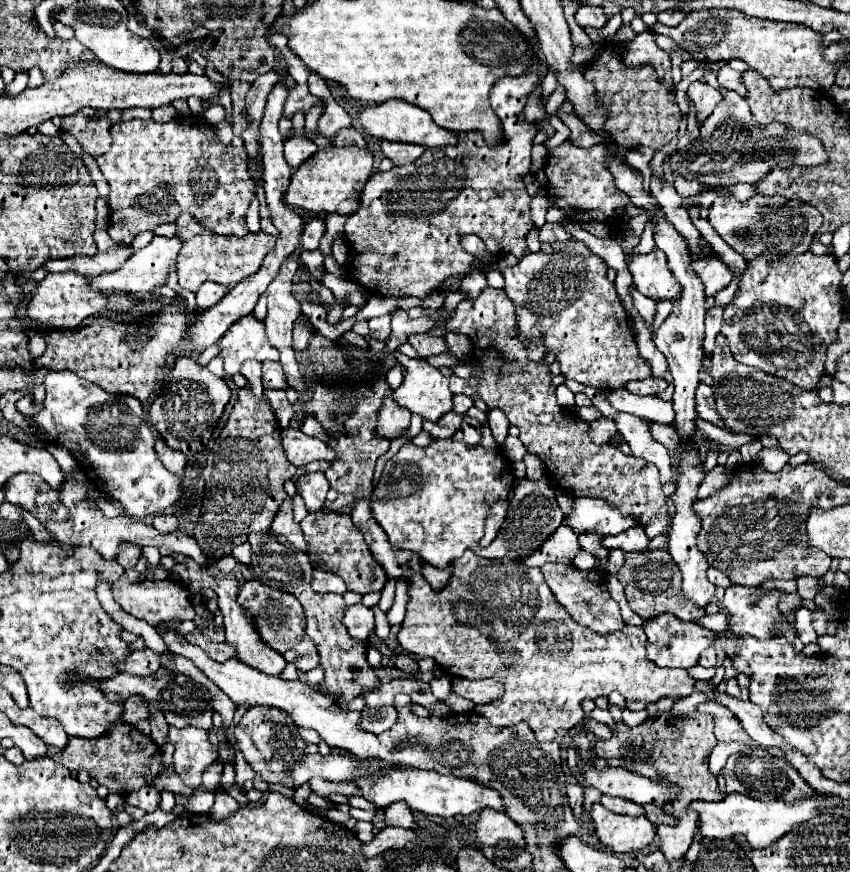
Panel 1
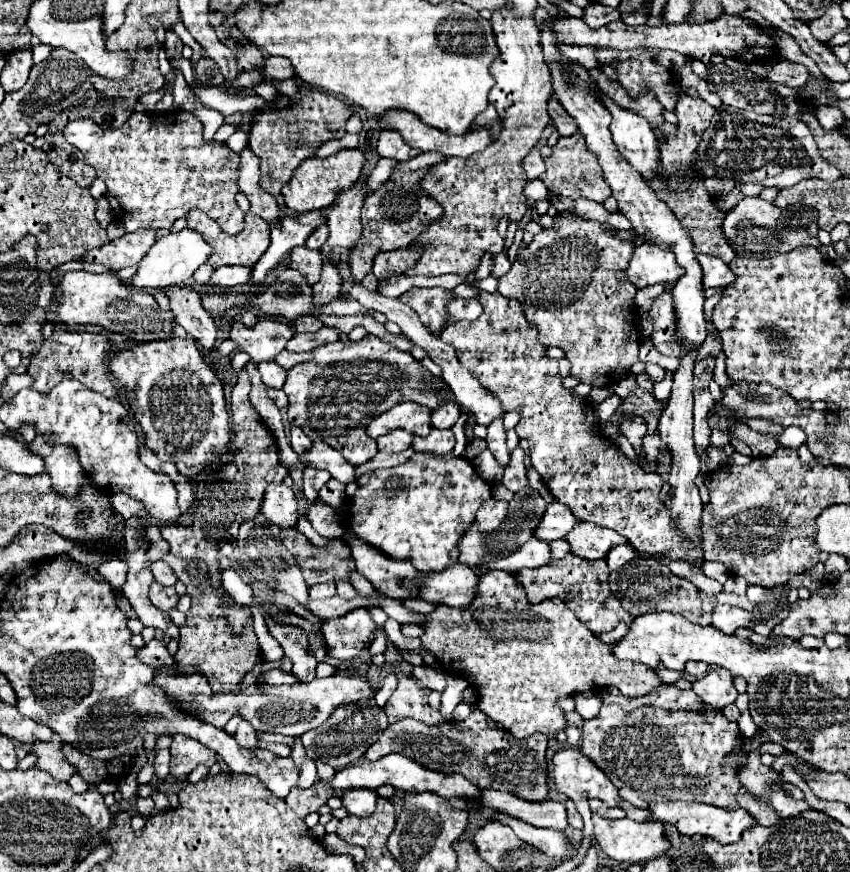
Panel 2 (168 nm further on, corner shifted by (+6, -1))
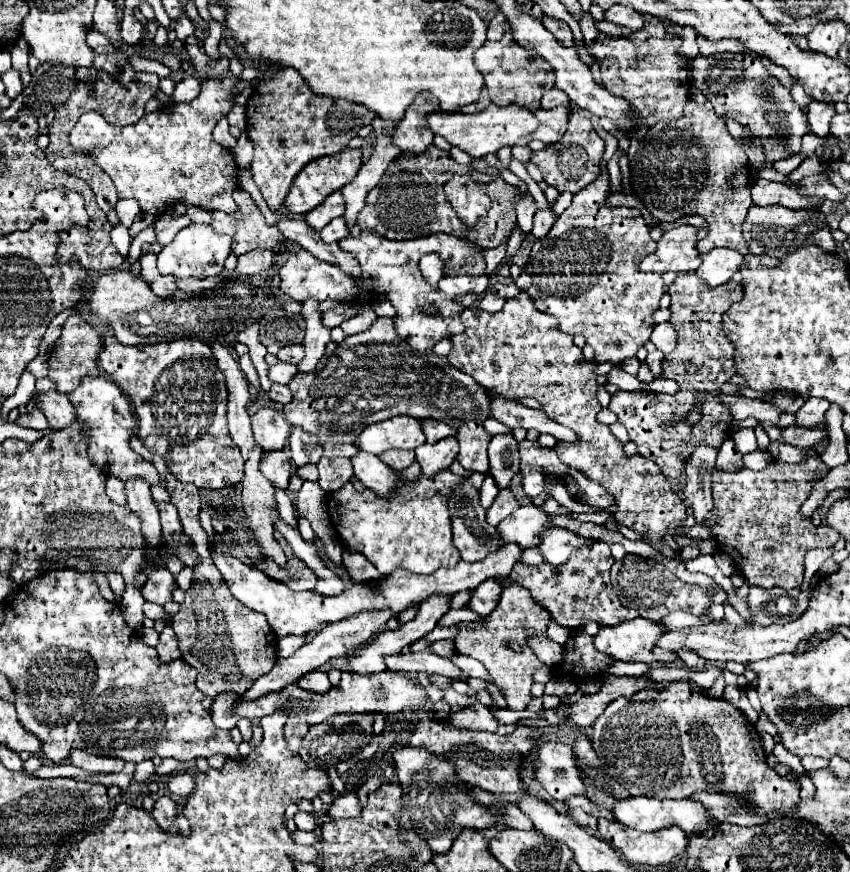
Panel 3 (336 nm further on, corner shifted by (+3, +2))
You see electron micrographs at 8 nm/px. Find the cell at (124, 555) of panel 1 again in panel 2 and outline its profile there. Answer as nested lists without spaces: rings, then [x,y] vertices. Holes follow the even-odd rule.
[[[111,560],[111,562],[103,562],[99,566],[99,574],[103,578],[107,578],[107,582],[119,590],[125,582],[125,576],[127,576],[127,564],[123,560]]]

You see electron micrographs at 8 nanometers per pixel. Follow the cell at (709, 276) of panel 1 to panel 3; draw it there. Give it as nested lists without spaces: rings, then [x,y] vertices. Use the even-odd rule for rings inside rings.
[[[712,249],[708,253],[702,253],[700,259],[702,265],[696,269],[696,275],[710,287],[730,281],[744,263],[744,257],[732,249]]]

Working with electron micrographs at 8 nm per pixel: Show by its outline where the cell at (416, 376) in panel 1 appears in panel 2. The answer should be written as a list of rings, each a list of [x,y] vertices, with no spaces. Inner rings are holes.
[[[401,402],[391,410],[387,410],[385,414],[381,414],[379,418],[375,418],[367,426],[367,436],[377,440],[379,436],[401,428],[415,436],[425,438],[431,432],[429,418],[431,418],[431,410],[427,410],[427,406],[419,406],[415,402]]]

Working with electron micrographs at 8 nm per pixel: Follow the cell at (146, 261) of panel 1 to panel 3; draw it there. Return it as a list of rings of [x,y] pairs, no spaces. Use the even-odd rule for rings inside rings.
[[[188,225],[184,227],[172,243],[162,247],[158,253],[158,271],[162,275],[174,275],[178,279],[182,277],[210,277],[218,275],[224,267],[226,257],[230,255],[232,239],[228,235],[218,235],[212,231],[210,225]]]

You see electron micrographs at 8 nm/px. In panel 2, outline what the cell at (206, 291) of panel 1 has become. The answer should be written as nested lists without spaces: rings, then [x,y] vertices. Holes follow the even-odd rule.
[[[219,266],[209,282],[211,282],[211,288],[229,290],[229,288],[247,284],[249,276],[251,276],[251,266]]]

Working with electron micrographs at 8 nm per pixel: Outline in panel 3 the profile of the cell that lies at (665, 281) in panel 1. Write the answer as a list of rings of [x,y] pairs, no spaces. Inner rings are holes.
[[[692,225],[676,227],[666,231],[654,253],[646,255],[640,263],[642,273],[668,273],[668,271],[696,271],[700,267],[700,257],[696,251],[696,229]]]

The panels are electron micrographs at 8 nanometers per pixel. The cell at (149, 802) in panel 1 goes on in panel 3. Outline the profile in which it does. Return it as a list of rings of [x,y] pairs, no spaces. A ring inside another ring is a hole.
[[[162,795],[156,799],[154,809],[152,809],[152,817],[158,821],[158,825],[166,831],[166,833],[178,833],[178,829],[174,827],[174,819],[178,815],[178,805],[174,799]]]

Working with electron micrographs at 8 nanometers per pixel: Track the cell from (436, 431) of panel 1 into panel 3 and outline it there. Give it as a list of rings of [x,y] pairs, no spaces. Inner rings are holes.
[[[454,437],[440,439],[436,443],[424,443],[416,449],[416,461],[424,475],[436,475],[438,471],[452,465],[458,455],[458,441]]]

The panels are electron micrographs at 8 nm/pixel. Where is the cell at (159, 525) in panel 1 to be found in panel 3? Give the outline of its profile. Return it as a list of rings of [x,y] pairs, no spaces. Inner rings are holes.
[[[108,477],[106,481],[106,493],[110,495],[110,499],[118,505],[126,505],[126,493],[124,493],[124,483],[120,479]]]

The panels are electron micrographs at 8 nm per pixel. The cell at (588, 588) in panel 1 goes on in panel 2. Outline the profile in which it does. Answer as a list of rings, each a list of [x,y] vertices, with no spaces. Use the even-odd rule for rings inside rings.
[[[567,554],[563,560],[553,560],[547,566],[535,570],[519,570],[517,582],[527,592],[527,600],[531,604],[539,604],[549,598],[559,598],[579,616],[583,624],[587,624],[589,630],[601,634],[601,632],[611,632],[619,622],[629,624],[633,620],[633,616],[627,614],[621,602],[611,594],[607,576],[609,576],[609,568],[605,560],[587,562],[583,558],[575,558],[573,554]]]

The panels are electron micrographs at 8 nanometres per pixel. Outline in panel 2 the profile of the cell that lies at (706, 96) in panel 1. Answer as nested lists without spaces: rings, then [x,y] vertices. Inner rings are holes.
[[[683,94],[683,98],[679,98],[679,106],[675,108],[675,114],[677,114],[677,134],[663,134],[665,142],[659,144],[663,180],[653,178],[651,188],[657,194],[657,198],[661,198],[671,208],[671,212],[677,216],[677,220],[683,224],[683,228],[687,228],[687,232],[693,240],[693,252],[695,254],[713,254],[713,256],[723,258],[725,262],[731,262],[735,256],[735,250],[731,248],[731,244],[727,242],[727,238],[723,234],[725,212],[719,210],[717,200],[705,188],[699,174],[689,172],[693,162],[695,162],[697,146],[703,138],[703,132],[711,124],[715,108],[709,106],[701,98],[691,98],[691,96]]]

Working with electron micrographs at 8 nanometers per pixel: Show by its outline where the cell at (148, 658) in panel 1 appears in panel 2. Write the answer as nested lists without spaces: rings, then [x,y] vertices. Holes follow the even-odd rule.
[[[153,638],[149,642],[149,646],[139,650],[139,660],[153,666],[153,668],[161,668],[161,666],[173,666],[173,656],[167,652],[167,644],[163,640]]]

